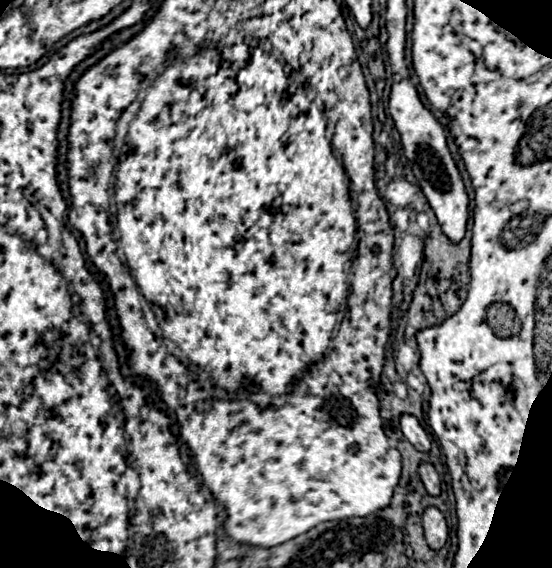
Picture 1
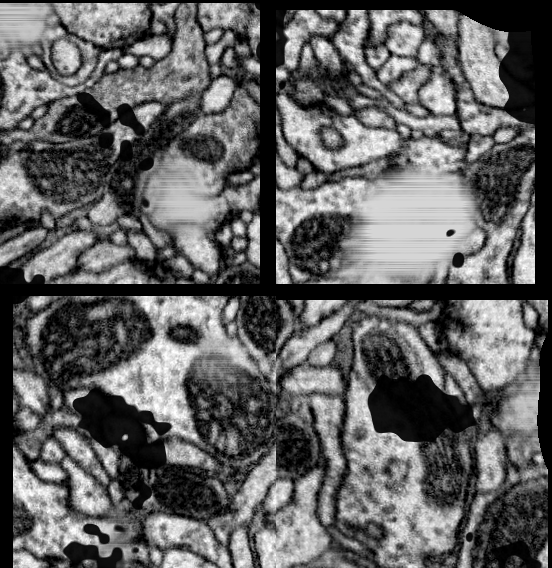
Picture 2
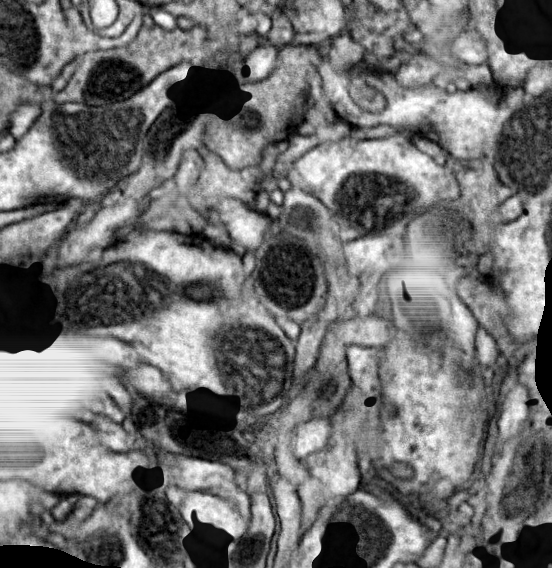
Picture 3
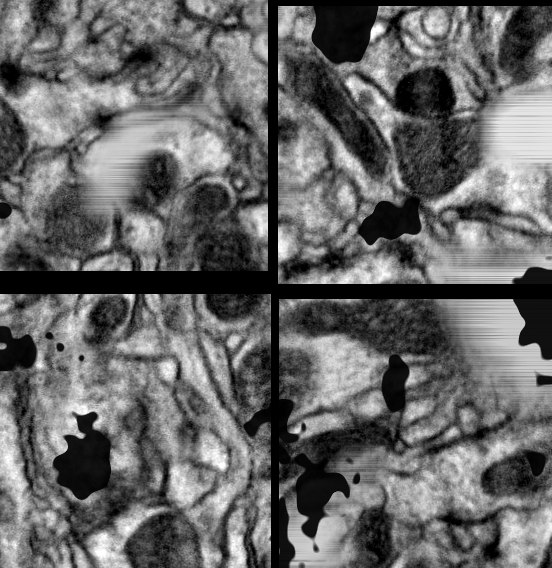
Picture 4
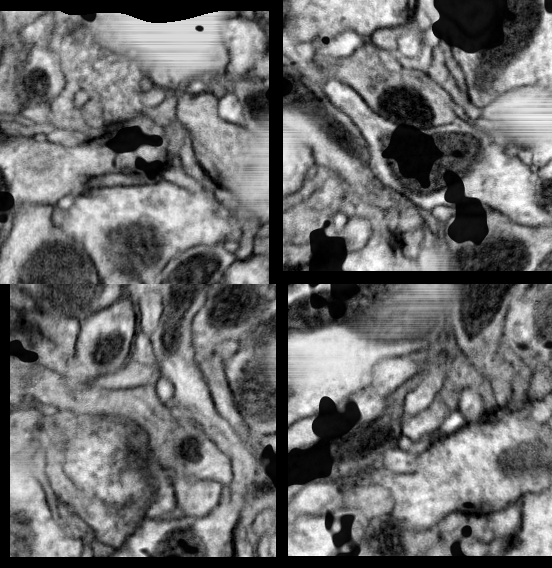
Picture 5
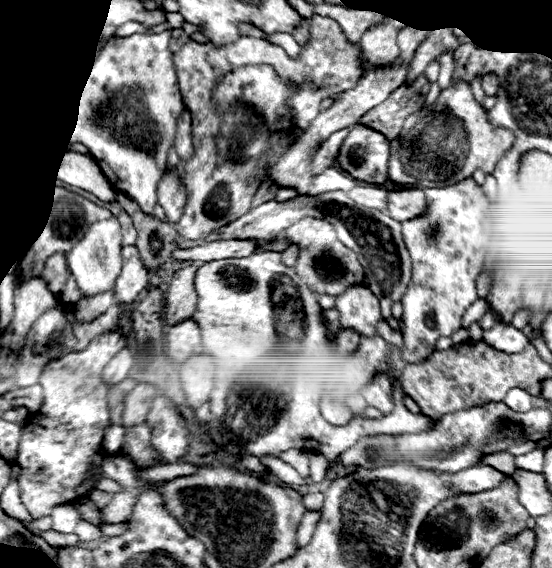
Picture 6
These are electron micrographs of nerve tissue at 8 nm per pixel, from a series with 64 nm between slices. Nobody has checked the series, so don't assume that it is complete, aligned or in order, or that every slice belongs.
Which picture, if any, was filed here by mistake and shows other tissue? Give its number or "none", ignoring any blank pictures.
1

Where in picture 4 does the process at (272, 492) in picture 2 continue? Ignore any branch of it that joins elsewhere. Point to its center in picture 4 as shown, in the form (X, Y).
(203, 447)

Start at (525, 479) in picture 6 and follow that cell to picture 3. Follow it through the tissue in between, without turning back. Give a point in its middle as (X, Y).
(166, 21)

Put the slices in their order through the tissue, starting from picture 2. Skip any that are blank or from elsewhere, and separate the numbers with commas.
2, 3, 4, 5, 6

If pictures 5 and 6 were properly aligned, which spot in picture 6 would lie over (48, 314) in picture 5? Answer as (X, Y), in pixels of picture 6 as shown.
(414, 116)

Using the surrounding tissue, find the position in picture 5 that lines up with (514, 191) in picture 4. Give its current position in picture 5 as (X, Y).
(509, 192)

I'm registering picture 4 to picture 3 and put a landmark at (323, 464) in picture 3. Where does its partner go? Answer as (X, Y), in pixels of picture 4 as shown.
(202, 478)

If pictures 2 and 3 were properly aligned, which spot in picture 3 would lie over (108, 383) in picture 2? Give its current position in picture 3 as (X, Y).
(126, 333)

